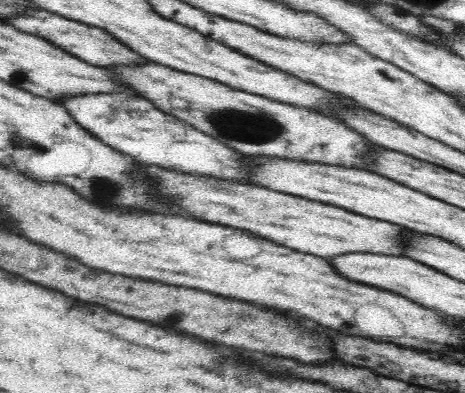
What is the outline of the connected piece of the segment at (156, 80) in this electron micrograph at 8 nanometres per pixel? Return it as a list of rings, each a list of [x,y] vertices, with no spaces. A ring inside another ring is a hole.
[[[152,62],[144,67],[121,67],[110,71],[120,83],[140,91],[142,98],[152,101],[162,112],[186,120],[197,130],[247,157],[284,158],[306,164],[327,164],[366,171],[371,171],[374,164],[374,152],[378,146],[334,115],[280,104],[260,95],[228,88],[214,80],[164,68]]]

